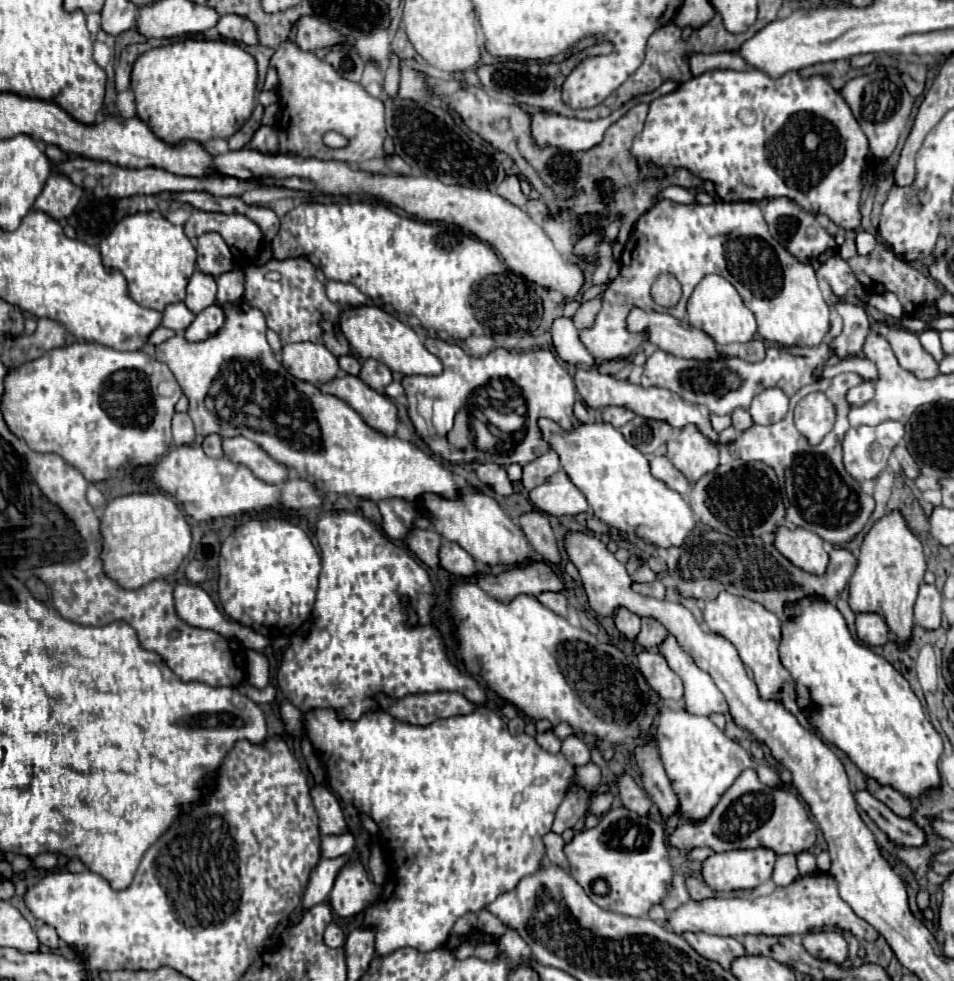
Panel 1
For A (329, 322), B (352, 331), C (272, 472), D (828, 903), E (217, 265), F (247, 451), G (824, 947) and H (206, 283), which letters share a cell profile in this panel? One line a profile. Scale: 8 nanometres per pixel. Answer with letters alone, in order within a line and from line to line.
A
B
C F
D
E
G
H

